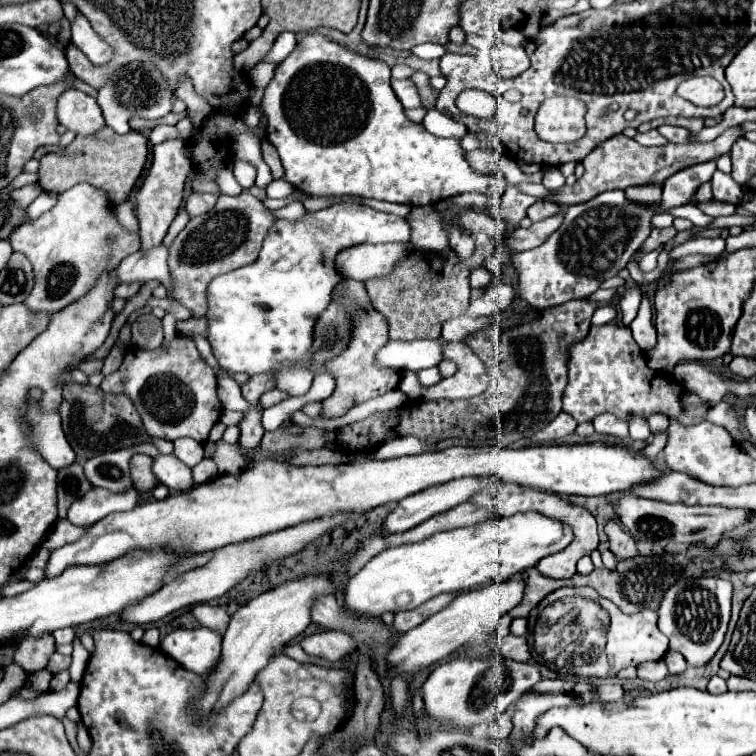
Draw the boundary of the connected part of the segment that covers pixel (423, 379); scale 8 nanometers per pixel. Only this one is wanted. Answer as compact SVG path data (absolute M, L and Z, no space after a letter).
M437 366L423 369L418 372L418 378L420 383L425 387L429 387L430 385L434 385L442 380L439 369Z

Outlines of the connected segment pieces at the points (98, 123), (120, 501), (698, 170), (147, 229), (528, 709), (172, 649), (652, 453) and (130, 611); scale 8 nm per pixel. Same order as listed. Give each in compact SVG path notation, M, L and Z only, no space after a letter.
M68 89L58 97L58 121L76 135L90 135L104 127L96 99L76 89Z
M92 487L84 497L76 499L68 509L68 521L74 525L94 525L114 511L130 511L140 499L138 489L130 487L122 493Z
M706 161L692 165L688 169L682 169L680 173L668 177L664 183L664 193L662 193L662 203L658 207L678 207L684 203L690 203L690 197L694 191L712 179L712 173L716 171L716 161Z
M164 141L160 145L152 147L152 167L140 187L140 191L136 193L136 217L140 221L140 239L142 239L142 251L144 249L152 249L156 245L162 243L172 219L176 217L180 203L182 203L182 191L184 191L184 183L192 171L192 163L188 161L188 157L184 155L186 149L186 141Z
M532 691L524 693L516 705L514 705L514 729L510 733L510 737L520 739L524 735L528 735L534 729L534 719L552 709L552 707L560 707L560 705L570 705L574 703L574 699L570 695L534 695Z
M196 627L174 629L162 639L160 645L164 645L166 655L184 665L184 669L202 675L216 665L220 657L220 643L220 633L210 627Z
M660 435L660 437L656 437L654 441L650 441L644 449L640 449L640 453L642 453L644 457L648 457L648 459L654 459L654 457L658 457L658 455L662 453L664 445L666 445L666 435Z
M332 515L332 517L324 517L324 519L316 519L316 521L306 521L304 525L296 525L296 527L288 527L270 535L262 535L258 539L252 541L244 541L238 545L226 545L222 549L216 549L212 561L208 561L204 567L194 569L194 571L186 571L182 575L176 575L170 583L166 583L162 589L158 589L156 593L152 593L150 597L128 605L118 619L124 623L134 623L134 625L148 625L148 623L156 623L162 617L188 607L188 605L196 605L196 603L204 603L210 599L216 599L220 595L224 595L228 589L232 589L236 583L240 583L250 571L254 569L262 569L266 563L292 555L296 551L300 551L304 545L308 545L310 541L314 541L316 537L320 537L324 531L342 525L348 517L352 515Z

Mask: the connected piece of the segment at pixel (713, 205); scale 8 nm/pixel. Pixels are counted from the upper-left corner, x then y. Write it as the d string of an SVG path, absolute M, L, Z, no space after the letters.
M716 199L706 201L700 207L710 217L722 217L722 215L732 215L734 213L734 205L732 203L724 203L724 201L716 201Z

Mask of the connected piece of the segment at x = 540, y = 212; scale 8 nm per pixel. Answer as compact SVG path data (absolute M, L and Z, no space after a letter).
M536 201L536 203L528 209L528 217L530 217L532 221L548 219L548 217L552 217L554 213L558 215L560 211L558 211L558 205L552 203L552 201Z

